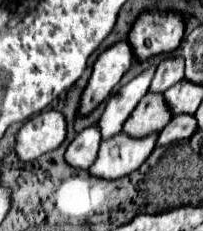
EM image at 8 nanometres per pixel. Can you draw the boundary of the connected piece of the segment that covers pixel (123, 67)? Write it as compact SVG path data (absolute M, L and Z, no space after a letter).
M122 39L114 45L110 45L94 63L92 77L88 81L88 87L82 93L82 103L80 103L80 113L88 115L100 101L108 97L112 87L122 79L122 75L128 71L132 63L134 51L132 45Z

